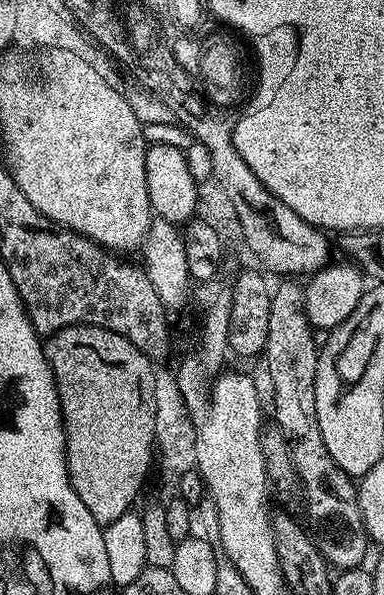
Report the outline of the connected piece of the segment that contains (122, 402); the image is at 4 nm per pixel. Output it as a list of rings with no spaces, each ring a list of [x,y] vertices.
[[[75,324],[66,326],[62,330],[53,332],[51,336],[43,341],[44,353],[48,359],[48,365],[52,367],[52,377],[56,379],[56,389],[60,399],[60,413],[64,419],[64,441],[66,442],[66,462],[68,463],[68,477],[78,494],[82,498],[86,510],[94,514],[94,522],[101,526],[115,522],[117,518],[122,518],[122,514],[133,511],[136,499],[140,496],[140,491],[144,488],[144,479],[148,476],[152,464],[154,468],[154,449],[156,445],[156,407],[154,406],[154,386],[156,385],[156,372],[150,357],[138,346],[134,346],[122,334],[114,334],[105,328],[99,328],[93,324]]]

